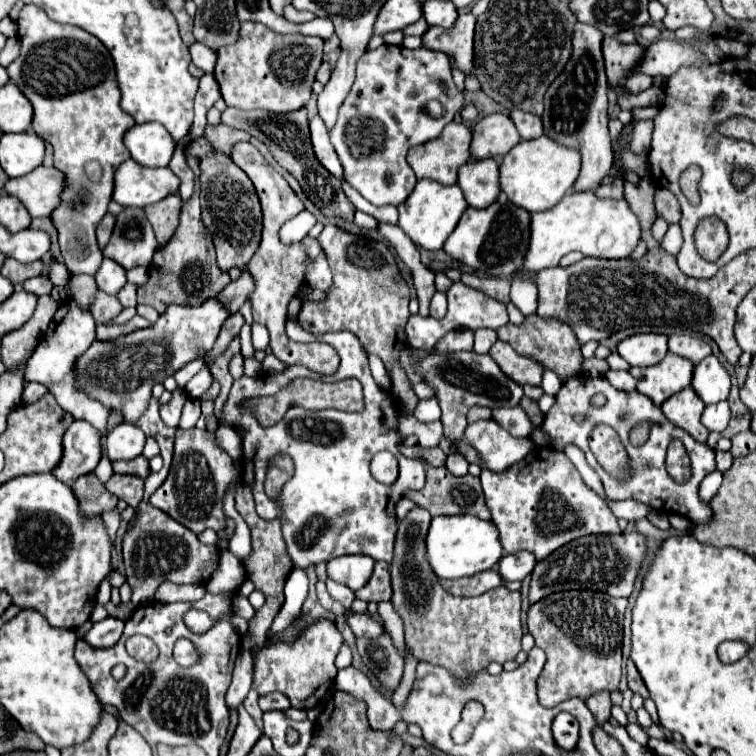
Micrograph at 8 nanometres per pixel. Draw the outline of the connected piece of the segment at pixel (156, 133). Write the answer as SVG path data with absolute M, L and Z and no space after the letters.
M156 122L132 126L124 134L124 144L130 150L132 160L148 168L168 166L174 152L172 136Z

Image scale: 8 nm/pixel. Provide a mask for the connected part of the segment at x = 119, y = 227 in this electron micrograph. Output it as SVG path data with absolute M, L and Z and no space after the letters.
M126 208L116 218L110 242L102 250L106 258L118 262L124 270L148 266L158 248L152 226L142 208Z

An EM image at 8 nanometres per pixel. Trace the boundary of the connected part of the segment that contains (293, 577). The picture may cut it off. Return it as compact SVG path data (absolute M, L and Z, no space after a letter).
M292 570L286 580L286 602L280 614L274 618L272 628L268 630L268 636L282 632L292 622L292 618L300 612L306 596L308 596L308 578L304 570Z

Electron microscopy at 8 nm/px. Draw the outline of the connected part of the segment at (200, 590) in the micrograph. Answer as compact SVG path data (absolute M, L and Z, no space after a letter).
M164 582L156 590L156 602L170 604L170 602L196 602L204 596L206 588L196 584L196 586L184 586L184 584L174 584L174 582Z

